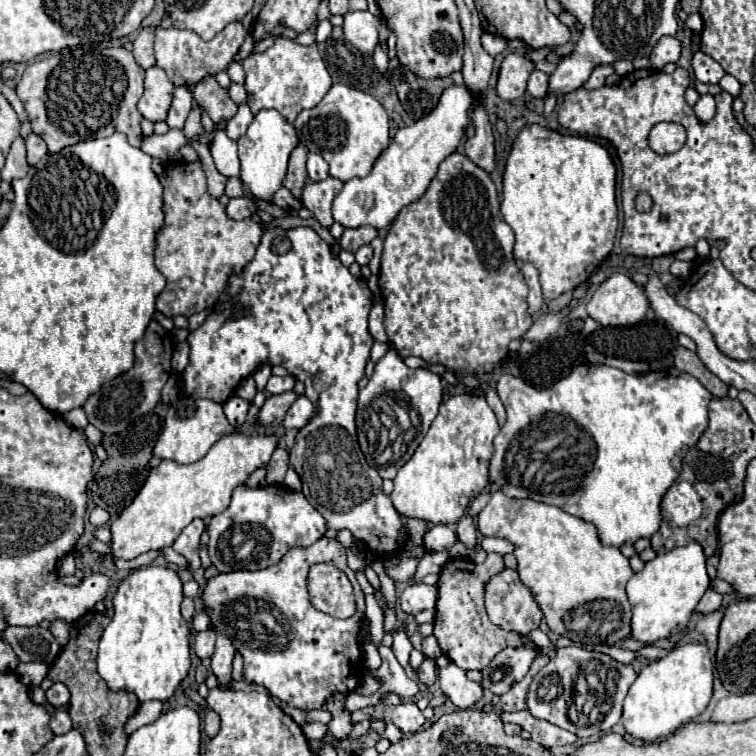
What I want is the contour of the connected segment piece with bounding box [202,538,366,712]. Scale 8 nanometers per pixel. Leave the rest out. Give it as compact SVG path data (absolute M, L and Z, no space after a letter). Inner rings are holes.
M320 538L318 542L314 542L308 548L290 548L288 554L284 554L284 558L280 562L276 562L264 570L256 570L256 572L242 570L242 572L220 574L206 584L202 598L204 598L206 612L212 618L212 628L214 626L220 628L232 640L232 644L244 658L244 670L242 670L244 682L258 684L258 686L266 688L280 702L286 702L304 712L322 708L326 704L326 700L330 696L334 696L336 692L350 694L358 688L358 684L362 680L360 678L362 644L360 644L358 636L360 636L362 620L366 614L366 606L364 606L364 592L362 592L354 572L346 564L346 548L340 542ZM322 562L334 562L342 572L346 572L346 576L350 576L358 610L348 620L338 620L330 614L316 610L308 598L308 570L310 570L310 566L322 564Z

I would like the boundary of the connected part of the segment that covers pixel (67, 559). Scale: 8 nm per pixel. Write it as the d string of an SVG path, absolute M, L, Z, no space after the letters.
M72 554L65 556L57 565L59 576L71 576L76 571L75 559Z

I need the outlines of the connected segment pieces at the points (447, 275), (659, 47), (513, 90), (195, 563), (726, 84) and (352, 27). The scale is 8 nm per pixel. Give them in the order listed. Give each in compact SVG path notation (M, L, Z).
M464 152L450 154L440 164L424 196L400 210L384 240L380 264L380 288L386 306L384 326L400 356L418 356L430 364L444 364L454 372L492 372L508 356L510 340L522 338L532 326L526 304L528 286L512 248L514 232L500 216L498 192L492 178Z
M664 36L658 40L658 44L654 46L652 54L650 54L650 62L652 62L652 68L656 70L662 70L664 64L668 62L678 62L680 58L680 40L674 38L674 36Z
M512 52L504 58L498 74L498 96L516 100L526 92L526 82L534 70L534 62L524 52Z
M196 518L186 528L182 528L182 532L178 534L178 538L172 544L176 552L180 552L182 556L188 558L192 570L198 570L201 567L201 559L198 556L198 542L200 542L202 532L204 532L204 520Z
M726 74L726 76L720 80L720 88L726 90L728 94L732 94L734 98L738 98L738 96L740 96L740 90L742 90L740 82L738 82L734 76L730 76L730 74Z
M350 12L344 16L344 36L360 52L372 54L378 44L378 20L368 12Z

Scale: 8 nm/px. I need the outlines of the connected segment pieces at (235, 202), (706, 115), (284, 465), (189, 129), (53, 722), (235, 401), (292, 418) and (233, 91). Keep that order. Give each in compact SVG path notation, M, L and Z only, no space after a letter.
M238 196L238 198L232 198L226 206L226 212L232 220L244 220L244 218L250 218L254 212L258 210L256 206L256 200L254 198L248 198L248 196Z
M710 94L701 95L693 107L696 116L701 121L711 120L716 114L716 103L714 96Z
M276 448L274 450L274 454L272 454L272 458L268 460L268 464L266 464L266 470L268 470L268 474L266 474L266 482L268 484L282 484L282 480L284 480L284 474L286 474L286 470L288 470L288 452L284 450L284 448Z
M194 106L188 120L186 120L186 124L184 124L184 136L186 138L196 138L202 132L204 130L202 130L202 124L200 124L200 108Z
M56 708L52 712L52 718L50 718L50 728L54 734L66 734L68 730L72 730L72 720L70 720L70 714L62 708Z
M232 396L224 402L224 414L228 418L228 422L234 426L234 428L242 428L242 424L246 422L246 414L248 414L248 408L250 408L252 402L248 400L242 400L238 396Z
M300 396L288 410L286 418L284 418L284 428L304 428L310 420L312 420L312 414L316 412L316 408L312 406L312 402L306 398L306 396Z
M230 84L228 94L230 94L230 98L232 98L236 104L246 104L246 100L248 100L248 94L246 94L246 90L244 90L242 84Z

